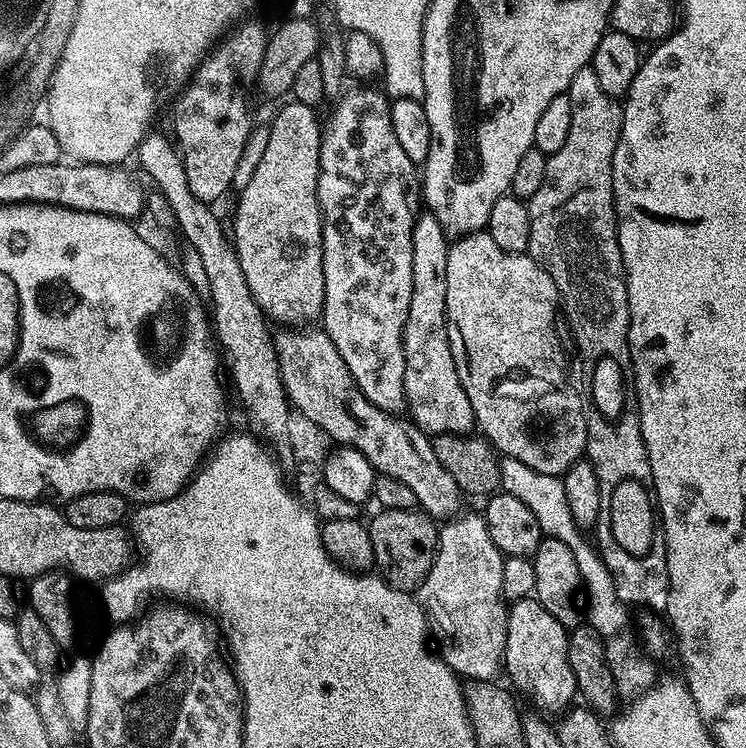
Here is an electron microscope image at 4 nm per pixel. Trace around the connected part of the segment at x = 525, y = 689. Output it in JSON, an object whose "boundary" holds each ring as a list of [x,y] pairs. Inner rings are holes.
{"boundary":[[[535,598],[517,600],[508,609],[504,672],[512,679],[511,687],[517,693],[520,691],[529,696],[533,706],[541,708],[536,709],[541,713],[563,713],[577,699],[574,670],[570,670],[568,657],[568,634],[569,629],[564,628],[562,622],[558,622],[558,618],[554,618],[554,614]]]}

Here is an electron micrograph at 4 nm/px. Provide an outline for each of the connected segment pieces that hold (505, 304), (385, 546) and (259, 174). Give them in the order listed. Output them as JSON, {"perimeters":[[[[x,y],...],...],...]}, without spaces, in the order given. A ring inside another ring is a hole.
{"perimeters":[[[[487,230],[471,232],[469,236],[463,236],[457,239],[448,249],[448,257],[446,258],[446,318],[448,319],[448,341],[450,342],[450,350],[454,354],[454,366],[458,370],[458,378],[462,382],[462,390],[466,390],[466,398],[470,398],[475,427],[477,429],[481,428],[479,431],[483,433],[488,443],[492,445],[497,453],[509,456],[510,458],[518,458],[518,462],[526,462],[526,466],[530,466],[530,470],[538,470],[538,474],[550,474],[551,476],[563,477],[564,473],[568,471],[568,467],[585,455],[588,447],[588,416],[586,415],[586,411],[584,412],[584,404],[580,401],[579,394],[572,389],[572,384],[568,381],[567,370],[564,369],[564,352],[560,349],[560,336],[556,333],[556,316],[558,320],[559,302],[560,295],[556,289],[554,278],[550,278],[550,274],[546,274],[544,267],[534,263],[531,256],[527,254],[502,250],[502,246],[498,246],[498,242],[494,242],[494,238],[490,238],[490,234]]],[[[386,508],[377,513],[373,520],[367,521],[370,546],[374,546],[375,567],[382,579],[394,586],[394,590],[415,593],[426,574],[430,574],[430,566],[434,566],[436,549],[440,546],[437,521],[427,512],[416,508]]],[[[288,102],[288,105],[273,118],[272,124],[268,128],[270,134],[270,142],[266,142],[266,151],[262,153],[262,162],[258,162],[257,168],[254,170],[254,178],[250,178],[250,182],[246,182],[246,186],[239,189],[238,196],[240,201],[236,204],[236,221],[233,222],[232,228],[230,224],[230,236],[236,245],[236,253],[238,254],[238,262],[242,262],[242,274],[246,274],[246,286],[250,286],[250,294],[254,294],[254,298],[258,302],[258,306],[264,311],[265,317],[269,321],[275,322],[277,320],[280,324],[288,324],[284,326],[308,326],[311,320],[319,321],[324,310],[324,227],[322,226],[322,218],[320,217],[320,203],[318,202],[318,174],[320,173],[320,134],[322,131],[321,117],[316,117],[318,114],[316,108],[311,108],[305,104],[298,104],[295,102]]]]}

